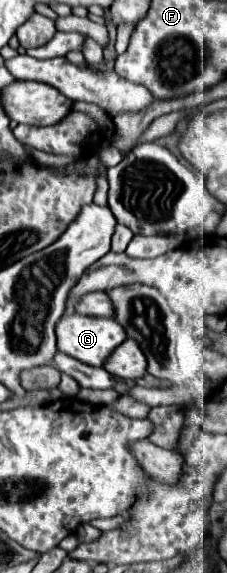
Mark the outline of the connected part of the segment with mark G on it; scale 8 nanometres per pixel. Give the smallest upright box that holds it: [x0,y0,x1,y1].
[56,314,126,366]

